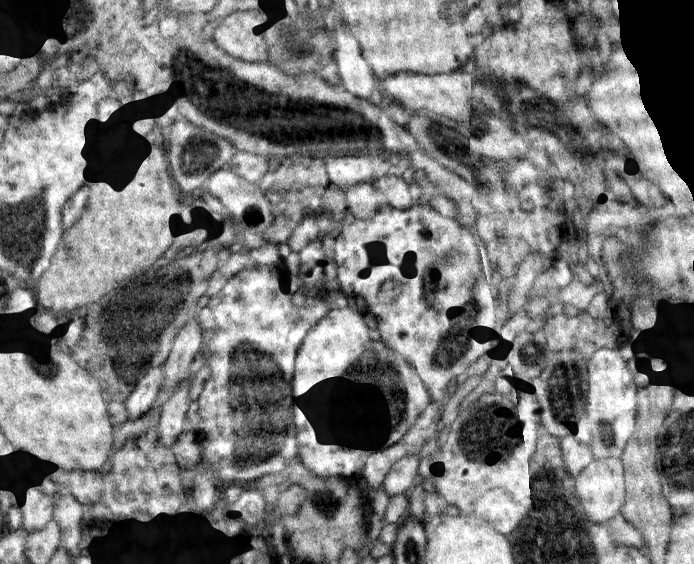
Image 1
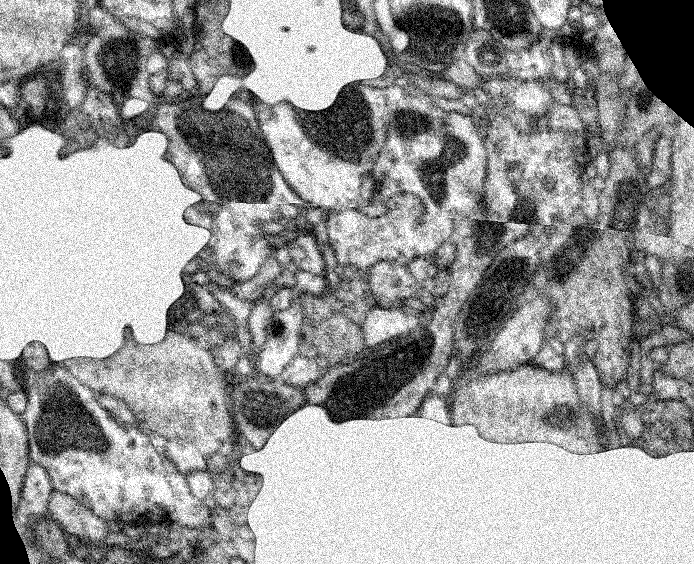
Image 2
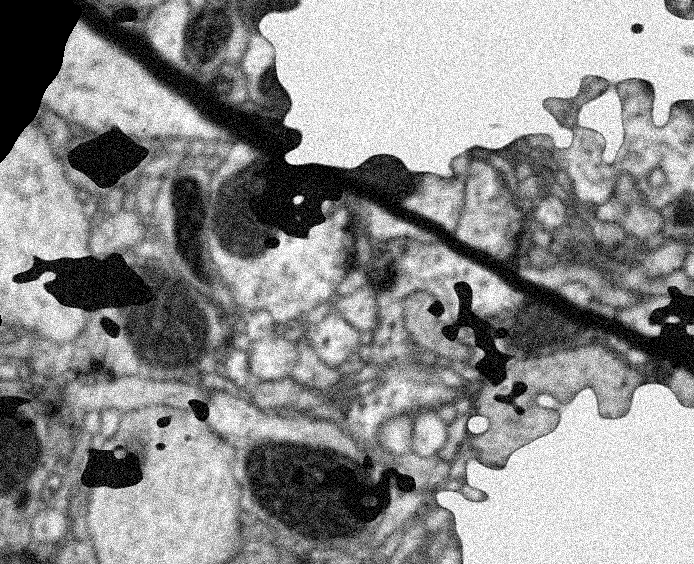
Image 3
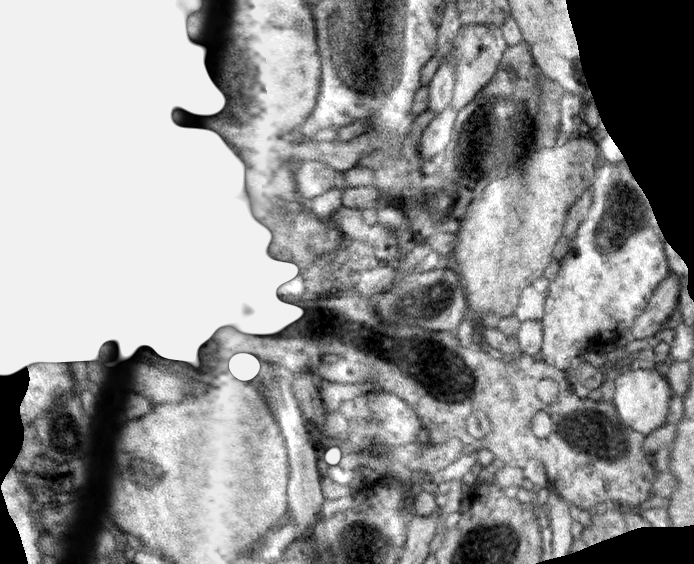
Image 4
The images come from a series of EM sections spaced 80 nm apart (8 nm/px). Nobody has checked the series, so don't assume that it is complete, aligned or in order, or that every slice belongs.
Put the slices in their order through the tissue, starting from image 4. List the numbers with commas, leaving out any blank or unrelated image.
4, 2, 1, 3

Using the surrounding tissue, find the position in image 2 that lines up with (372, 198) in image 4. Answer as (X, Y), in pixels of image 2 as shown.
(269, 289)

